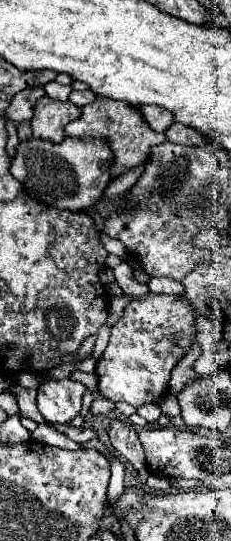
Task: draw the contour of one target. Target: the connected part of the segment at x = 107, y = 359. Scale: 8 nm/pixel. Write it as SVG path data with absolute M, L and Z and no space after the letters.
M149 292L145 296L133 298L127 308L123 310L119 322L111 328L109 346L105 348L103 356L97 360L95 374L99 378L99 392L111 400L111 402L127 402L135 408L143 404L159 404L159 400L167 394L171 370L177 366L177 362L189 352L189 348L195 342L197 326L195 326L195 314L191 310L191 304L185 296L155 294Z

